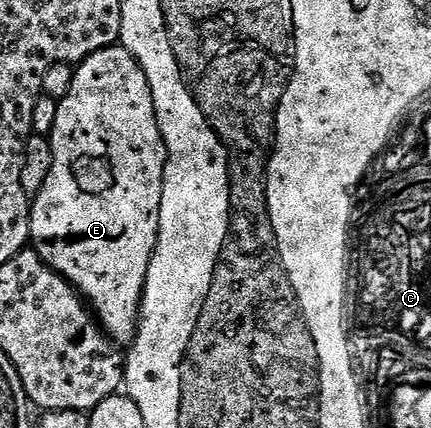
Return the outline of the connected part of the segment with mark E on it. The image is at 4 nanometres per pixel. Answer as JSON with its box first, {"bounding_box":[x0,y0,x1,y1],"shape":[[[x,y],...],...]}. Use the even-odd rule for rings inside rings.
{"bounding_box":[30,45,167,345],"shape":[[[116,45],[101,48],[75,67],[73,85],[67,96],[58,100],[58,105],[57,121],[49,136],[53,149],[53,169],[49,169],[49,177],[45,177],[45,185],[41,185],[41,189],[33,197],[30,246],[42,257],[44,263],[49,264],[58,275],[69,280],[71,286],[83,296],[104,332],[114,339],[116,344],[127,345],[134,340],[135,330],[139,328],[139,307],[143,304],[143,290],[149,273],[149,261],[155,252],[161,221],[161,189],[165,177],[167,150],[165,141],[161,137],[161,129],[157,125],[153,93],[149,89],[149,81],[141,65],[122,45]]]}

